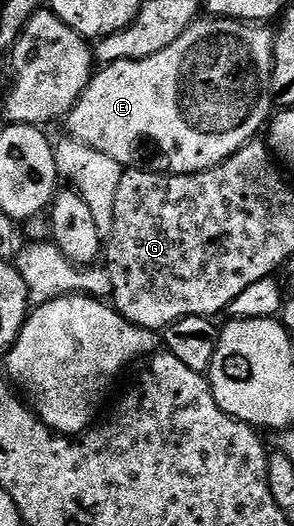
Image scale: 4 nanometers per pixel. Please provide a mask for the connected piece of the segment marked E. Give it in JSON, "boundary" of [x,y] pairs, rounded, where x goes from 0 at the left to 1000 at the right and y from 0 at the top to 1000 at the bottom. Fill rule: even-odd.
{"boundary":[[[690,30],[646,46],[639,59],[585,82],[585,89],[558,89],[558,97],[531,97],[531,105],[503,105],[503,112],[473,116],[398,116],[378,124],[347,124],[306,148],[306,158],[272,188],[252,200],[241,215],[224,217],[218,236],[221,251],[241,260],[255,260],[272,272],[286,272],[361,291],[395,310],[418,317],[466,317],[507,321],[517,329],[561,329],[588,333],[595,329],[687,329],[701,321],[735,317],[752,306],[776,300],[810,283],[827,283],[847,268],[867,266],[878,253],[908,243],[925,217],[939,207],[939,179],[925,167],[932,158],[932,65],[929,53],[871,40],[806,40],[772,32]]]}

